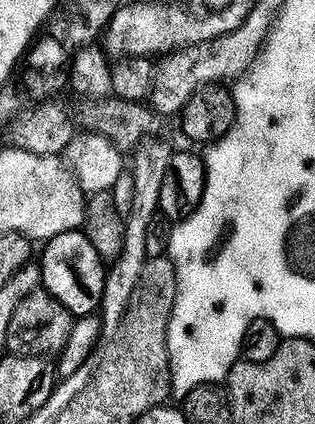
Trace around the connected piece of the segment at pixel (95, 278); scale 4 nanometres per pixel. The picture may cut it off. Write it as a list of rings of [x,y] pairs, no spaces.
[[[84,231],[59,234],[55,239],[48,241],[44,248],[45,253],[39,256],[44,291],[51,293],[74,318],[94,315],[101,299],[106,299],[107,296],[107,264],[97,253],[95,246],[91,246]]]

